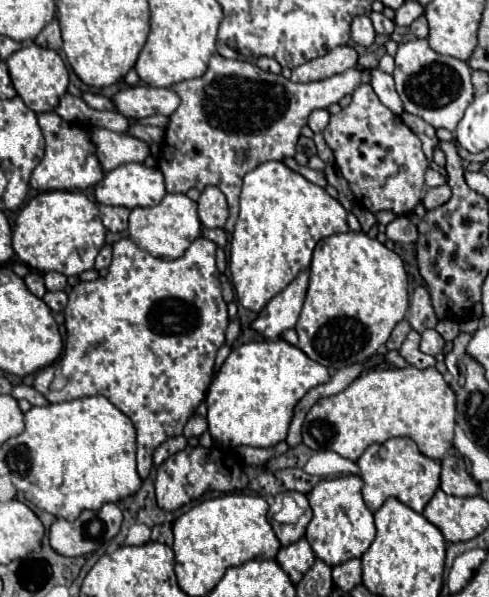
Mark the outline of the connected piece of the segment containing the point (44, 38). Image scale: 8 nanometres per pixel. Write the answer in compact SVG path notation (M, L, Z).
M53 20L51 24L47 24L41 34L35 38L35 44L37 46L43 46L43 48L51 48L51 50L61 50L61 32L59 32L59 22Z

